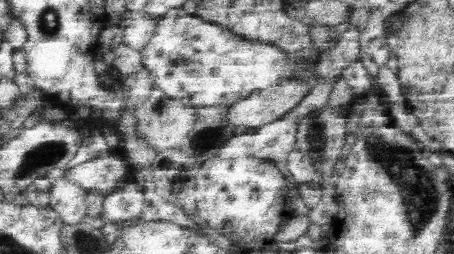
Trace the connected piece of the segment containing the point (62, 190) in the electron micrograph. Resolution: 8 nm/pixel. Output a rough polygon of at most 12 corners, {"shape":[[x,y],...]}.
{"shape":[[68,178],[49,185],[49,207],[66,226],[87,216],[87,190]]}

